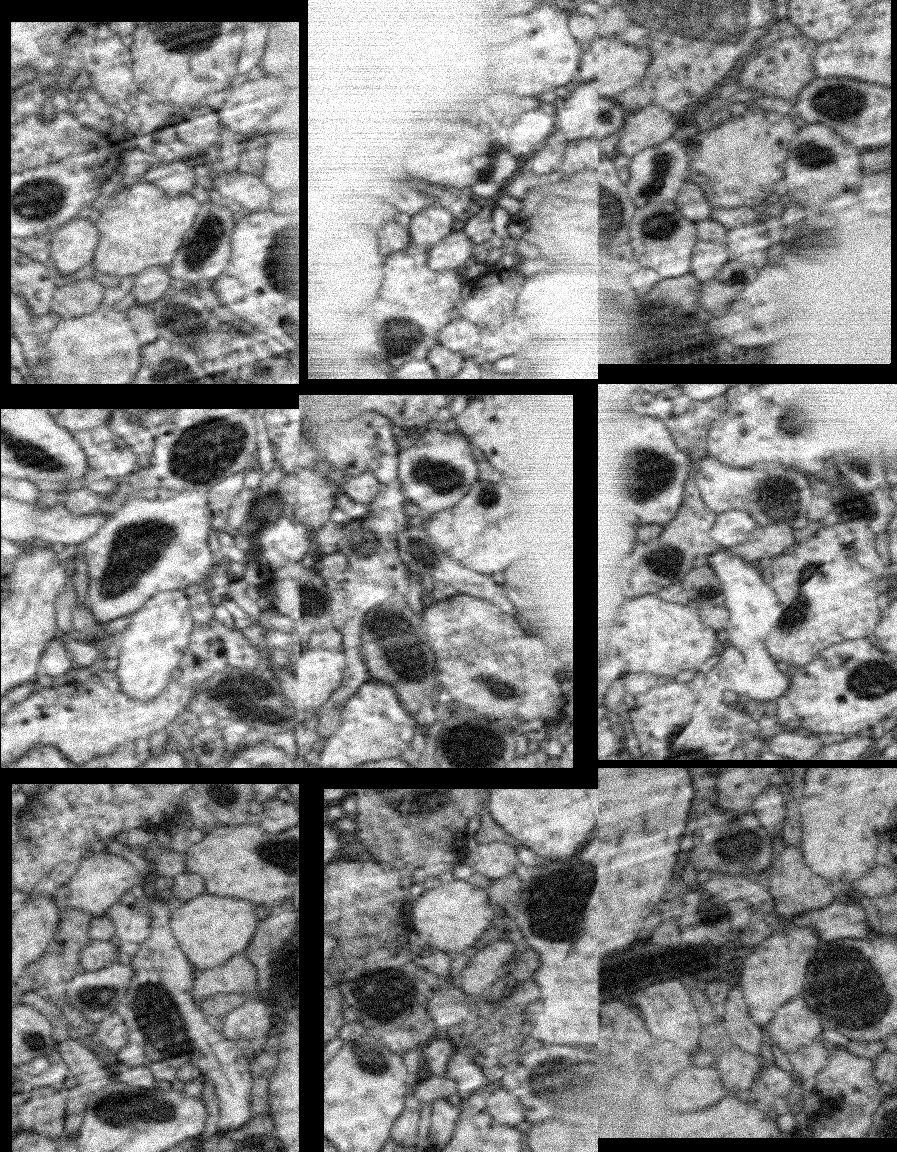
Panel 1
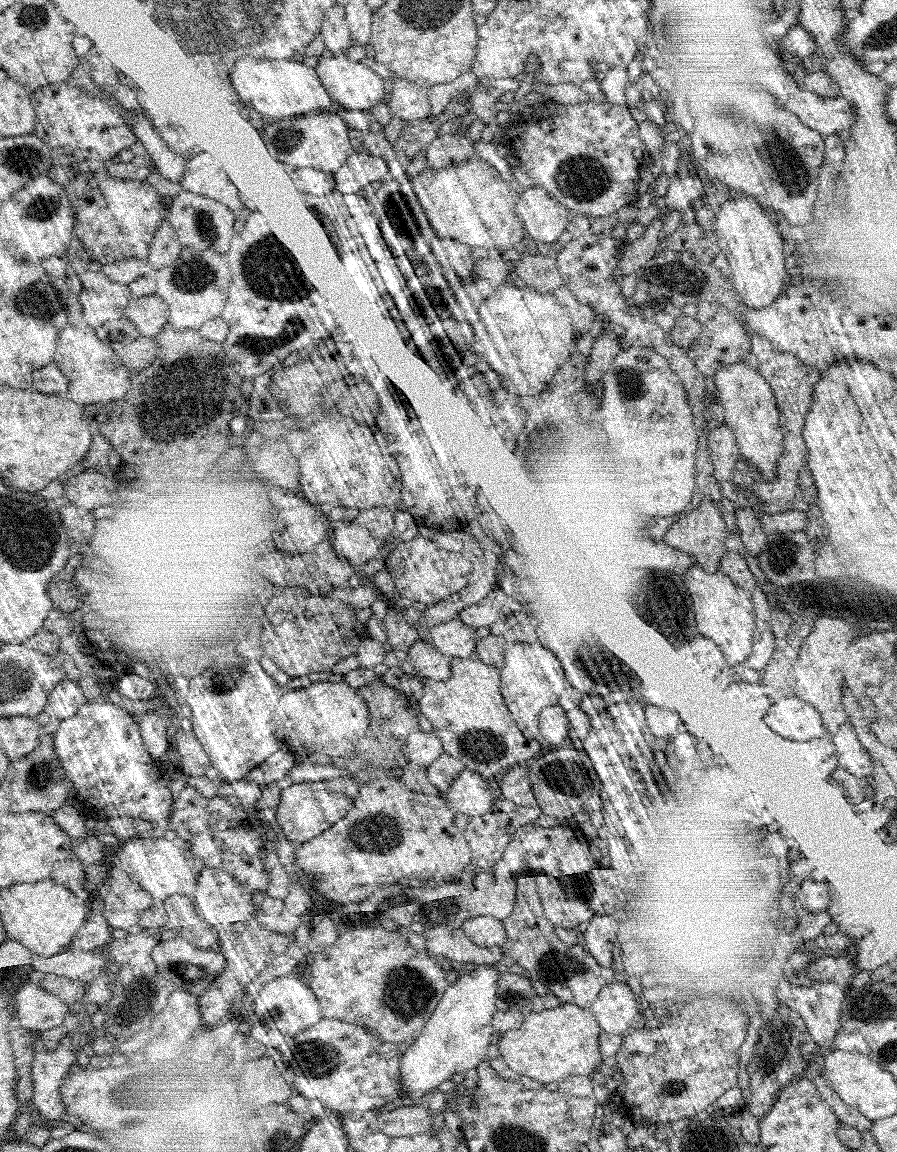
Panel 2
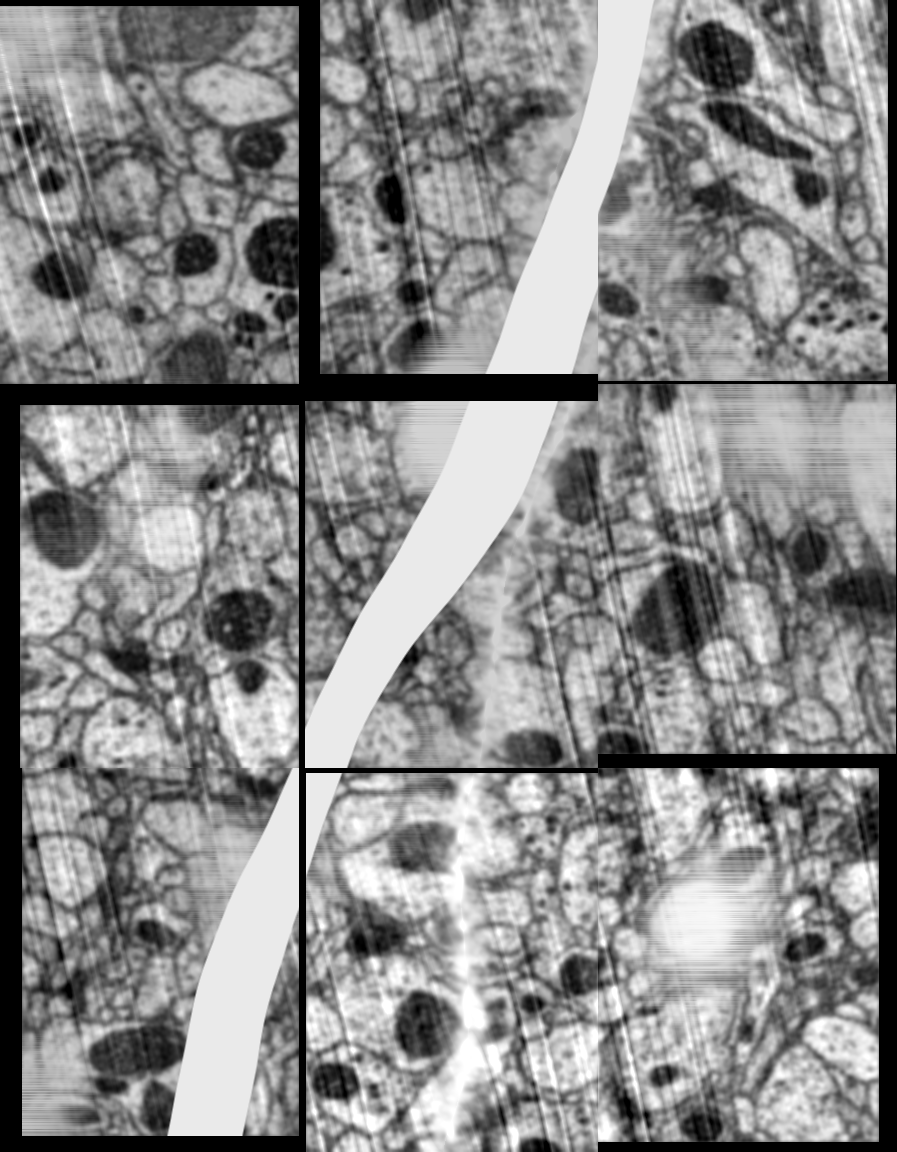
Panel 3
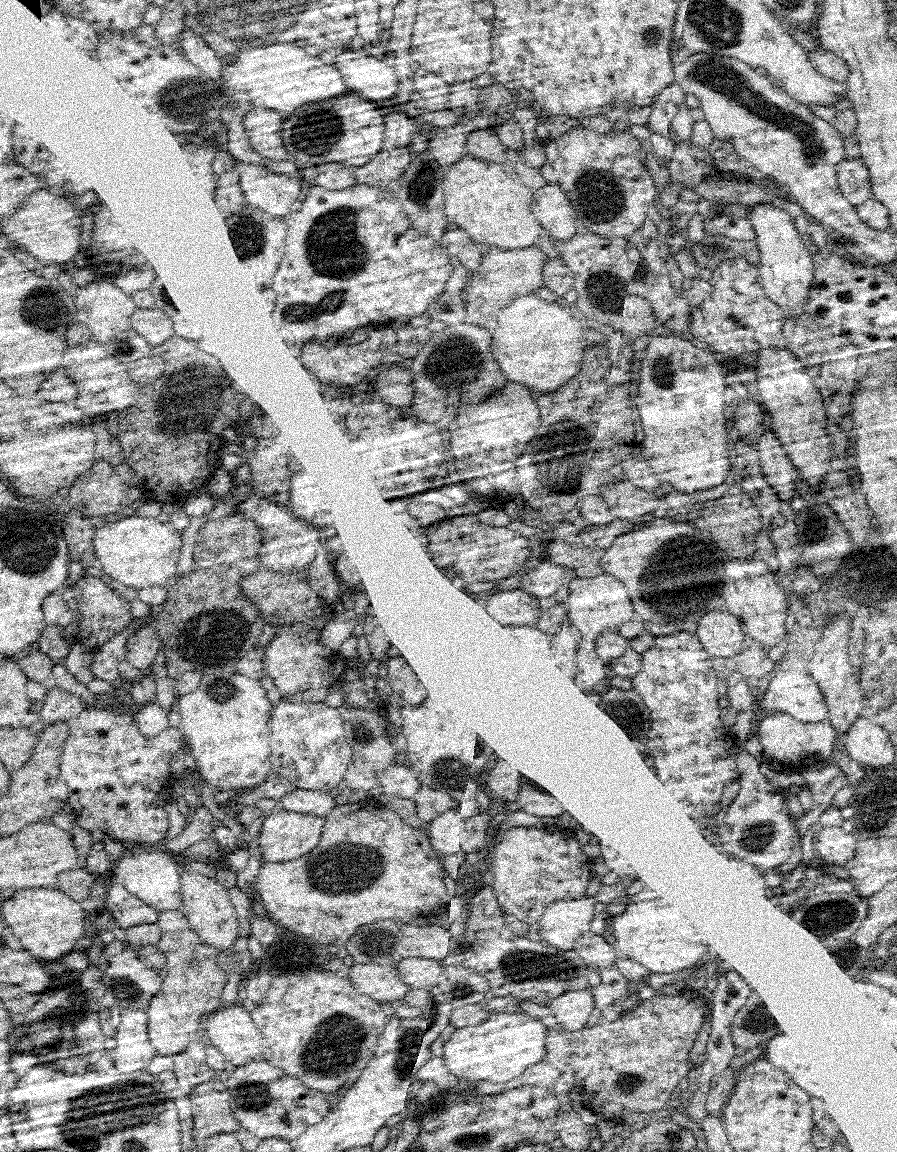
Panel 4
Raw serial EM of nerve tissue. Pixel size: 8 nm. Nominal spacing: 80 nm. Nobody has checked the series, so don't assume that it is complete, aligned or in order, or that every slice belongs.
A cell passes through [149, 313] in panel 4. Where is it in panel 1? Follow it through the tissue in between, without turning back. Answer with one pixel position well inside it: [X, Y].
[708, 257]

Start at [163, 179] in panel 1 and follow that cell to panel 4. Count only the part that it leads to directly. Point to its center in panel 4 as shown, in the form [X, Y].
[486, 145]

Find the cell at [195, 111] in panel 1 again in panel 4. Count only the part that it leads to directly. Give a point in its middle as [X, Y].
[429, 92]

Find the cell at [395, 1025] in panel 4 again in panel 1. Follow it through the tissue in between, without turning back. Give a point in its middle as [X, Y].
[759, 629]

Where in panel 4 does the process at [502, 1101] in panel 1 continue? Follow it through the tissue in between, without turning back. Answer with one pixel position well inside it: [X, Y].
[58, 705]

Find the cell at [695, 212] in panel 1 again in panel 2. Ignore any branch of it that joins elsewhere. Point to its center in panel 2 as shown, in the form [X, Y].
[164, 243]

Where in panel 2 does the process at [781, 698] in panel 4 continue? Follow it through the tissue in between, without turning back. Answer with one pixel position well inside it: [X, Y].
[792, 720]

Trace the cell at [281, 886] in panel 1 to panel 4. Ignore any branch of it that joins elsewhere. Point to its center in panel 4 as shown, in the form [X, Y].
[32, 858]

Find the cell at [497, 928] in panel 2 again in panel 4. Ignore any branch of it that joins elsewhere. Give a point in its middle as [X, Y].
[421, 973]

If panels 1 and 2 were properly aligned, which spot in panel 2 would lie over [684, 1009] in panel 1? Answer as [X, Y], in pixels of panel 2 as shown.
[818, 642]

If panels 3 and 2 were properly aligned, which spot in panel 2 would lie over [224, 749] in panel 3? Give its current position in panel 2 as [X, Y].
[198, 746]

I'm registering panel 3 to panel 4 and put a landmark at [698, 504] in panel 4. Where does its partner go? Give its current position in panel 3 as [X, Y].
[692, 532]

